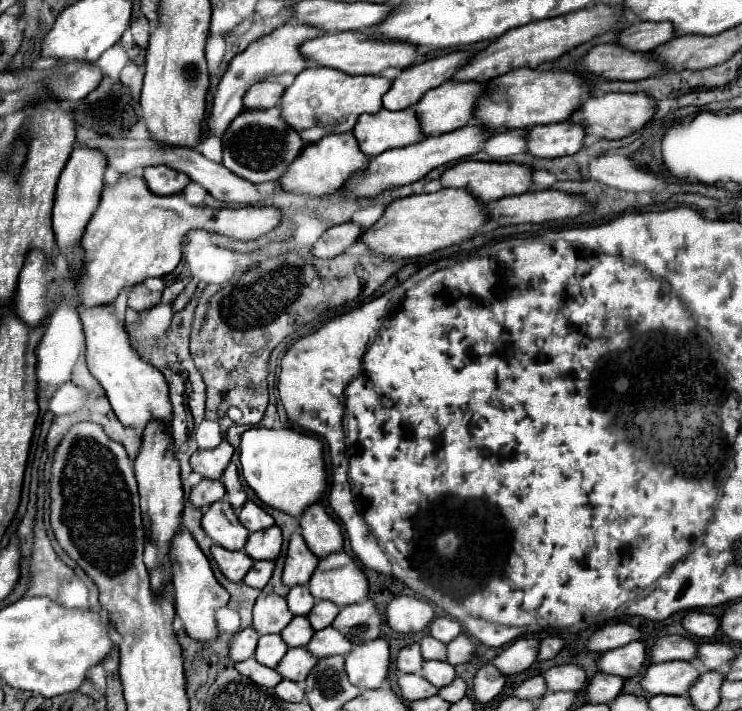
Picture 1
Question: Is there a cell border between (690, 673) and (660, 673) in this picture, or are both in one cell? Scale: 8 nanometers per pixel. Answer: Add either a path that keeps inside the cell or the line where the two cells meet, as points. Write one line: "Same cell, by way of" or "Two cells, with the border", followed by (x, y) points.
Same cell, by way of (671, 686)

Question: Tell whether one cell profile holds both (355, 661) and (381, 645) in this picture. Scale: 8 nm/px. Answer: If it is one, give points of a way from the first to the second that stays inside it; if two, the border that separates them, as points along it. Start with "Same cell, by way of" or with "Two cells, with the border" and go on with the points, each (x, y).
Same cell, by way of (368, 659)

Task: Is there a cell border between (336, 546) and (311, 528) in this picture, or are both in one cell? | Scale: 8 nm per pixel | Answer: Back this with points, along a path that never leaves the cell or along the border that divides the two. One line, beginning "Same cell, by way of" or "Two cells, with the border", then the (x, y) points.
Same cell, by way of (319, 541)

